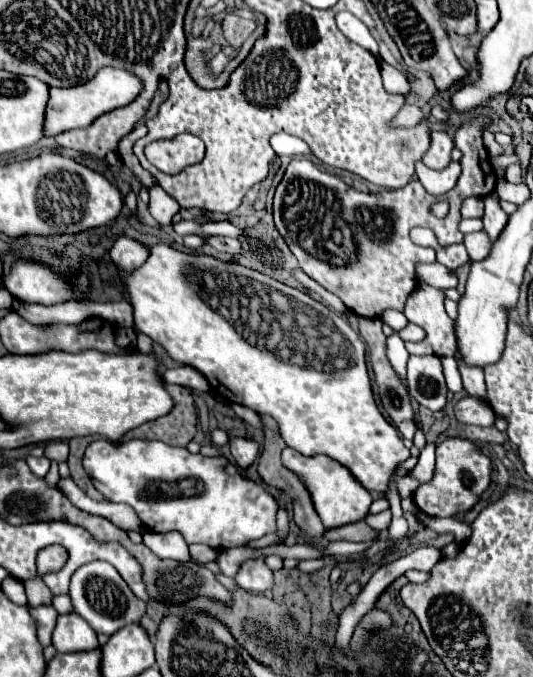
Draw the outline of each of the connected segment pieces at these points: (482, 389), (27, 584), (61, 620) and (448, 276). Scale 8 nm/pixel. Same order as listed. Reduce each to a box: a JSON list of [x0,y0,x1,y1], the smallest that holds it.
[[454,349,486,399],[22,575,52,605],[52,613,98,653],[416,263,458,289]]

